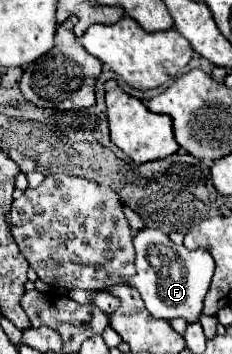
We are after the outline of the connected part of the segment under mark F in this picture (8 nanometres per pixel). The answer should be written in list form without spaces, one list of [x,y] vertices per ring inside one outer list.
[[[141,229],[133,235],[135,245],[135,269],[137,273],[131,277],[129,285],[133,285],[141,299],[145,301],[147,311],[155,319],[175,319],[183,317],[189,323],[195,323],[203,309],[205,293],[209,291],[209,283],[215,271],[213,257],[207,249],[189,251],[183,245],[175,245],[169,235],[161,229]]]

